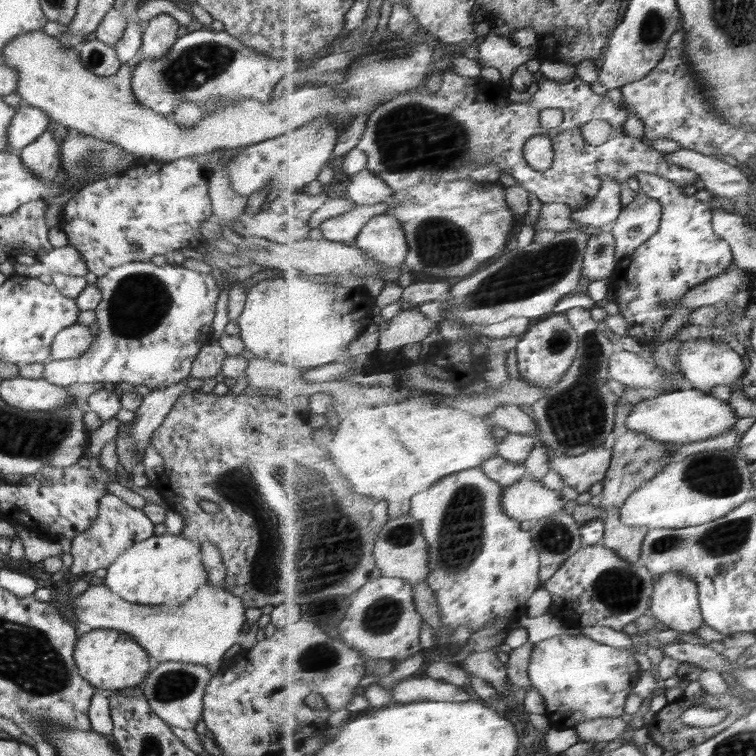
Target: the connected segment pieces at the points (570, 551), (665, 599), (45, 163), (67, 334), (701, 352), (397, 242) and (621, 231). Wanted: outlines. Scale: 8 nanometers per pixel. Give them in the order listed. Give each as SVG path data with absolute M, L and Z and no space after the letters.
M565 510L541 518L530 529L541 556L541 581L548 582L570 557L583 549L582 523Z
M680 571L659 576L650 615L678 633L694 635L694 630L706 624L697 581Z
M46 130L34 142L18 152L22 163L36 175L44 180L53 180L60 177L60 147L54 139L54 134Z
M74 323L55 334L51 344L51 359L76 359L93 345L94 328Z
M712 336L709 339L689 339L681 343L679 364L686 378L693 382L693 388L711 393L721 384L734 384L745 375L744 358L734 348L722 342L716 342Z
M384 213L373 218L362 230L355 244L366 250L384 268L404 267L410 245L400 219Z
M640 190L636 200L621 212L611 230L617 238L618 265L627 261L630 253L650 240L661 227L662 204Z

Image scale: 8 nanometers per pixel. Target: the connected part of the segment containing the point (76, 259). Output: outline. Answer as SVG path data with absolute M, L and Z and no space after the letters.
M70 245L53 248L48 254L40 257L35 265L26 266L22 262L15 261L14 266L17 275L27 275L32 278L49 279L52 274L85 277L89 273L86 262Z

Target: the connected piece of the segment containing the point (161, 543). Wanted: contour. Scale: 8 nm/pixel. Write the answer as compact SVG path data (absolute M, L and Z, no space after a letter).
M164 533L160 536L154 534L127 548L107 566L103 584L130 603L176 606L186 603L200 587L210 582L201 561L201 545L194 544L180 535Z

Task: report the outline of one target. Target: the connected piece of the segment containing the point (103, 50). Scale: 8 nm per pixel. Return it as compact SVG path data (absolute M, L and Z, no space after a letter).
M98 39L84 40L77 51L81 63L96 76L112 76L122 65L114 48Z

